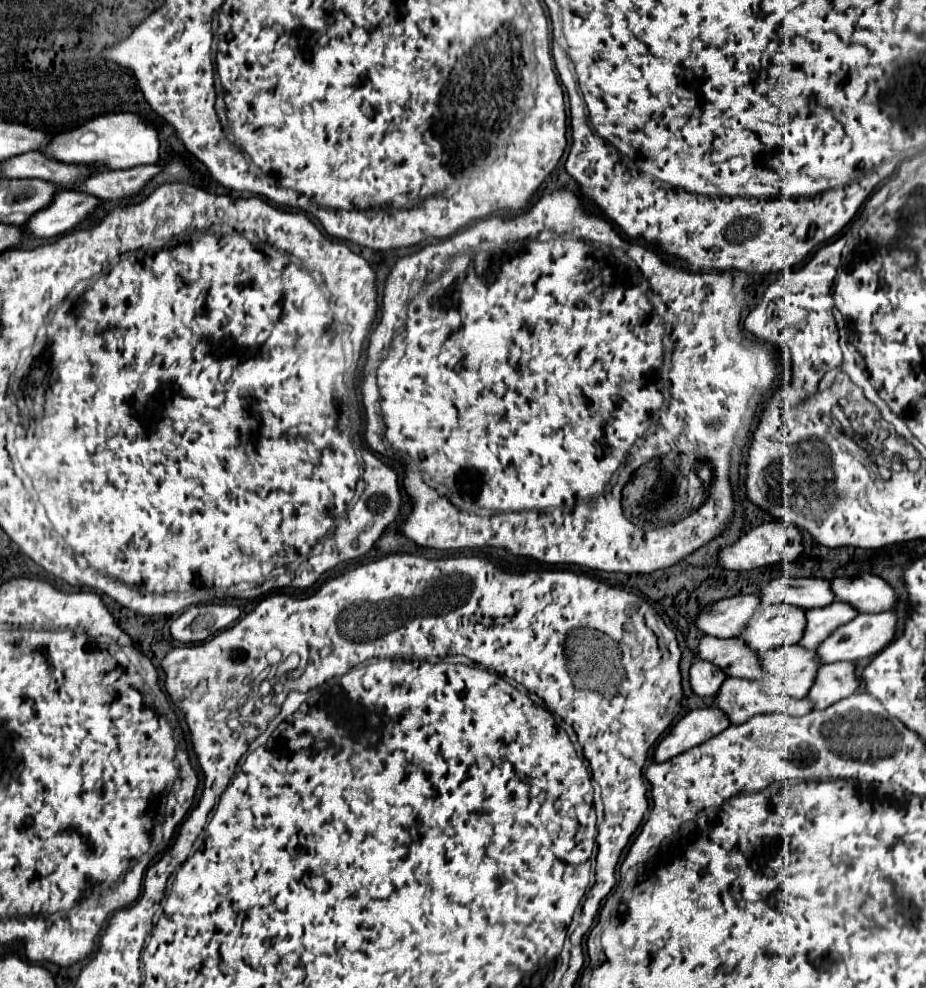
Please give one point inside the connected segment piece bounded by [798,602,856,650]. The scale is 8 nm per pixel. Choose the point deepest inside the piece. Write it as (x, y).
(820, 622)

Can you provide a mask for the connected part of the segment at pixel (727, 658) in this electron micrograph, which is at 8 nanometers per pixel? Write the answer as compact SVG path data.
M704 636L698 644L696 660L712 662L714 666L722 666L722 670L732 678L748 678L748 680L760 680L762 668L758 664L756 652L744 646L736 638L712 638Z

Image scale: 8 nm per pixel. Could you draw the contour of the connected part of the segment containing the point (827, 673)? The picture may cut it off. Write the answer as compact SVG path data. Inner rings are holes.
M836 662L824 664L816 672L816 682L808 692L808 700L812 702L812 710L824 710L834 702L850 696L858 688L858 678L854 676L852 662Z

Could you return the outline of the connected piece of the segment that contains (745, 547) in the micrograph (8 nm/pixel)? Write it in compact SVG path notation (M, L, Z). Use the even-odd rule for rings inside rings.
M768 522L762 526L756 526L742 534L734 544L724 546L718 550L718 566L724 570L752 570L776 562L792 562L802 552L802 536L796 526L784 524L784 522Z

